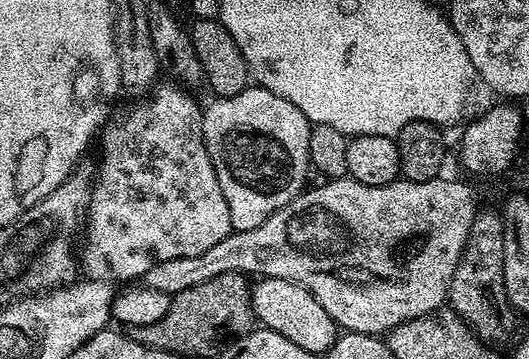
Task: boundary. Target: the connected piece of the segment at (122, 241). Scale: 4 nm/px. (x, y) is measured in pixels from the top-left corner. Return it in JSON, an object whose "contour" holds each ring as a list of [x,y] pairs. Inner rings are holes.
{"contour":[[[158,84],[150,93],[130,101],[128,103],[130,106],[126,110],[119,111],[117,115],[114,113],[100,131],[101,163],[95,166],[93,195],[89,201],[87,225],[83,230],[83,245],[79,250],[79,266],[88,281],[110,284],[132,283],[134,280],[140,279],[147,272],[147,268],[151,268],[156,262],[175,260],[179,256],[199,256],[199,252],[207,252],[207,248],[219,244],[219,240],[223,240],[234,231],[231,224],[231,211],[227,208],[227,196],[223,196],[223,188],[219,188],[219,176],[215,176],[211,156],[207,156],[207,148],[201,135],[202,107],[200,105],[197,107],[197,102],[189,95],[192,93],[188,89],[177,84],[168,85]]]}

